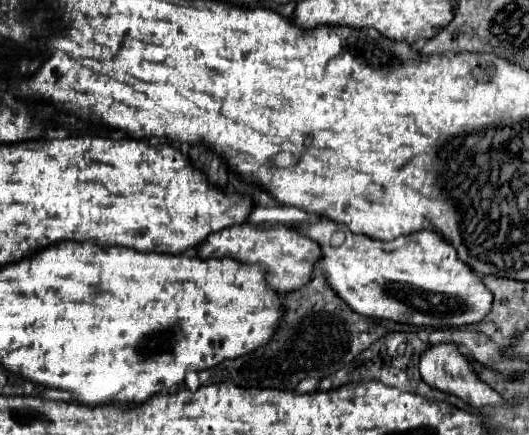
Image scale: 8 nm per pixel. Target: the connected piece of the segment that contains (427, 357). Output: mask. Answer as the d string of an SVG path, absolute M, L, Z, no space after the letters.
M435 344L435 346L429 346L427 350L421 352L419 356L419 372L421 372L421 378L431 386L431 388L437 388L437 390L443 390L443 392L449 392L449 394L455 394L459 396L461 400L465 400L467 404L475 406L475 408L483 408L483 406L499 406L503 404L503 398L501 394L497 394L491 386L487 386L479 374L475 372L475 368L471 366L471 362L459 352L457 344Z

